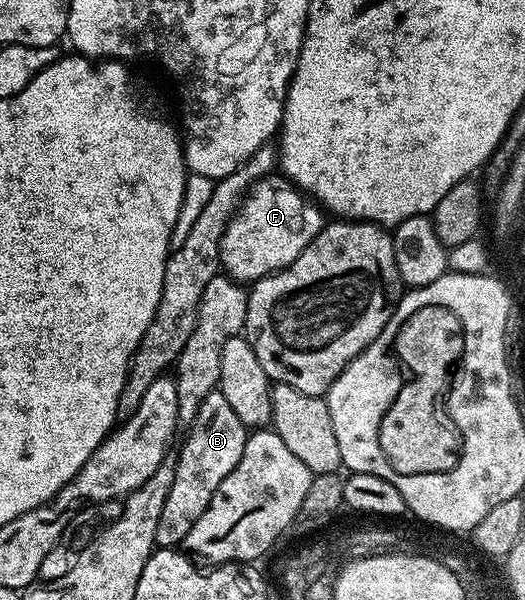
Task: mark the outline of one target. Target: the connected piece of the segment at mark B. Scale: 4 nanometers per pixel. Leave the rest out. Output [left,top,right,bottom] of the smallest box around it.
[155,389,247,548]

